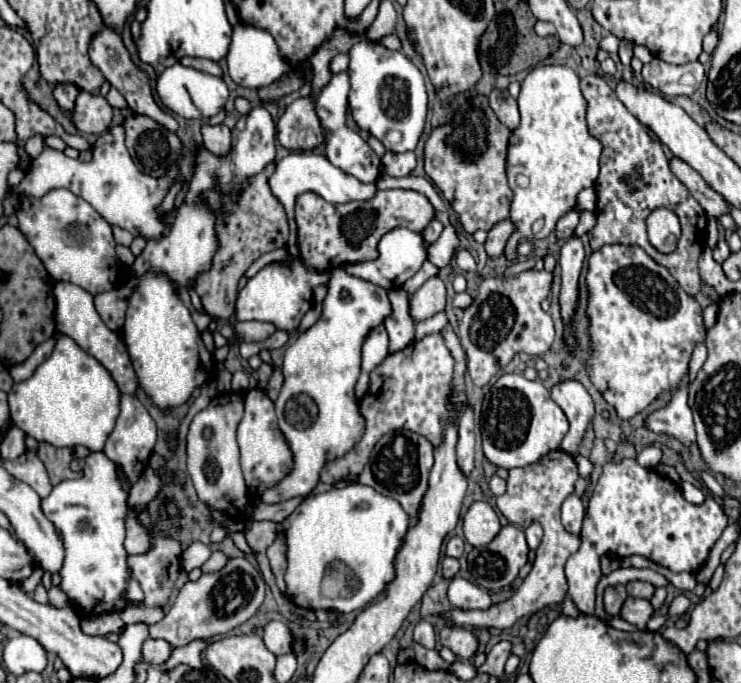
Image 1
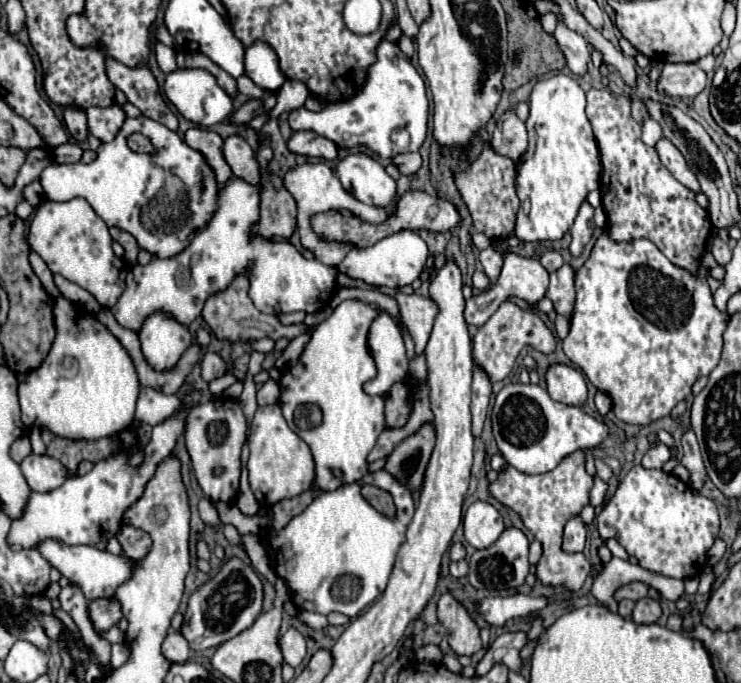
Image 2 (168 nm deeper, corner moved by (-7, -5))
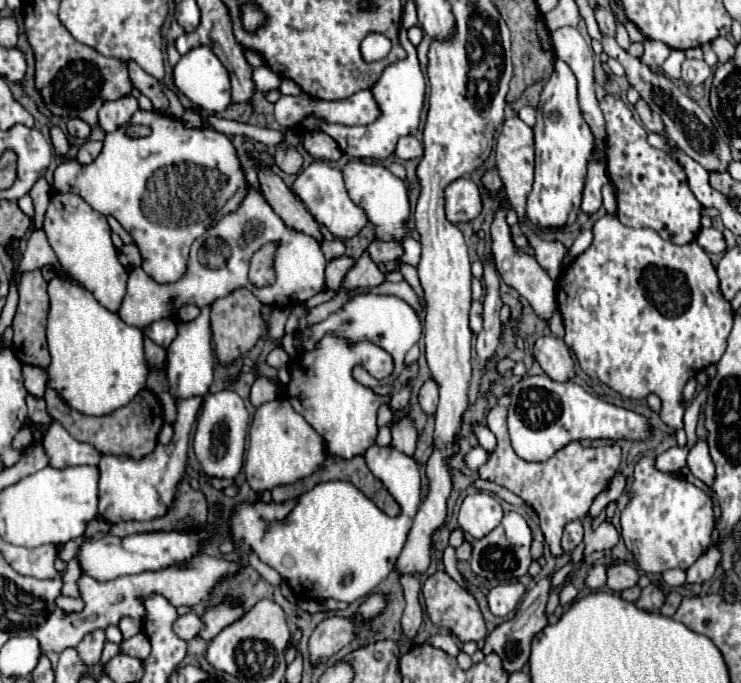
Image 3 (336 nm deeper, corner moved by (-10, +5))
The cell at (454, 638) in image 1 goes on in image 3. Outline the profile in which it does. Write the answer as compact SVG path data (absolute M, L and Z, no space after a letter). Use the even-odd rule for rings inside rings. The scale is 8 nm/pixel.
M436 571L434 575L430 575L422 585L422 597L424 597L426 613L436 627L450 629L462 643L482 641L486 637L486 625L484 625L484 619L482 619L476 599L468 593L468 589L458 585L448 573Z

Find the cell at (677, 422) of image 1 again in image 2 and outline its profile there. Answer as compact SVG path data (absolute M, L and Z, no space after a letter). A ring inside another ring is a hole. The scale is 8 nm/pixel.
M687 427L687 431L683 433L681 447L683 447L683 465L691 473L691 487L699 491L707 475L705 475L701 451L699 451L699 445L697 445L697 439L695 439L695 433L693 433L691 427Z

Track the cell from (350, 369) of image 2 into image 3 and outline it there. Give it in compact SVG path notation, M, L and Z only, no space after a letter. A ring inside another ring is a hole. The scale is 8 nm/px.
M326 335L314 351L304 353L290 369L292 383L288 385L290 401L296 411L324 437L328 451L338 457L364 455L364 451L376 443L376 411L390 397L380 397L372 389L362 387L352 377L352 367L360 363L376 379L383 379L392 373L392 357L374 343L362 341L350 345L340 337Z

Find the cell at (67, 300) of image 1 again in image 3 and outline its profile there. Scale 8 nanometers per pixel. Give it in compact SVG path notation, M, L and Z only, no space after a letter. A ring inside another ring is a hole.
M226 389L220 393L212 393L204 399L202 415L198 419L196 437L194 437L194 453L202 465L202 471L208 477L226 477L234 479L242 469L246 433L248 433L248 409L238 393Z

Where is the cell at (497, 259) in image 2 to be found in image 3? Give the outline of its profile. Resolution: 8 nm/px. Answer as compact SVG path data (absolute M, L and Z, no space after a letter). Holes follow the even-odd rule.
M486 261L484 265L484 283L486 283L486 295L484 295L484 327L476 337L476 351L480 359L480 367L484 371L484 363L488 357L494 355L500 339L500 291L498 291L498 277L494 271L492 261Z

